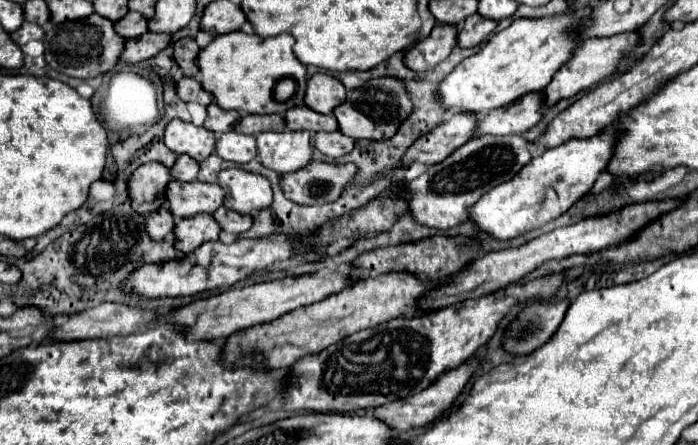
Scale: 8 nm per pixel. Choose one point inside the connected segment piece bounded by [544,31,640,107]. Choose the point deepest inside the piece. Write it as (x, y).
(592, 61)

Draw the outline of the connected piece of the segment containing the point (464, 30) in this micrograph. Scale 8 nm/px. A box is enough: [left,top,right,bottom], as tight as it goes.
[458,15,496,47]

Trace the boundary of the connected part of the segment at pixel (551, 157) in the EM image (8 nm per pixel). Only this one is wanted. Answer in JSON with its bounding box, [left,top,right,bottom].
[468,135,616,241]

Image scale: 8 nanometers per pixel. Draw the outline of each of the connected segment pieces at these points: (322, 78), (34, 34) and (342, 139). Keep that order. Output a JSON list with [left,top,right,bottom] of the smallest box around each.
[[304,73,346,115],[10,21,44,46],[314,131,354,159]]

